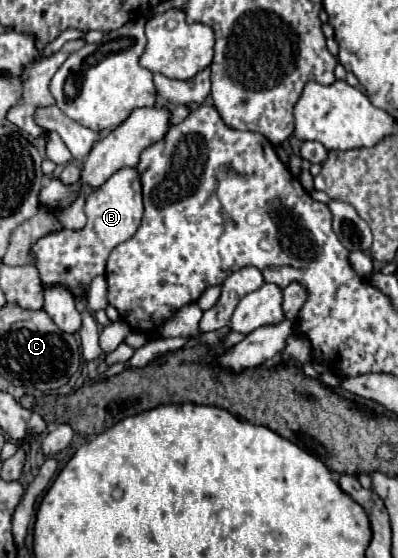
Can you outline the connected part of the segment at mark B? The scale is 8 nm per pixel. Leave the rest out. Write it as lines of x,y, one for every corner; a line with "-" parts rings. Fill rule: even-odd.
120,169
102,187
94,189
86,199
88,223
82,231
62,229
58,233
46,235
32,249
38,257
38,271
44,287
64,285
72,293
78,293
80,283
90,285
96,275
104,275
110,251
128,241
140,227
144,215
142,205
142,183
138,179
138,169

